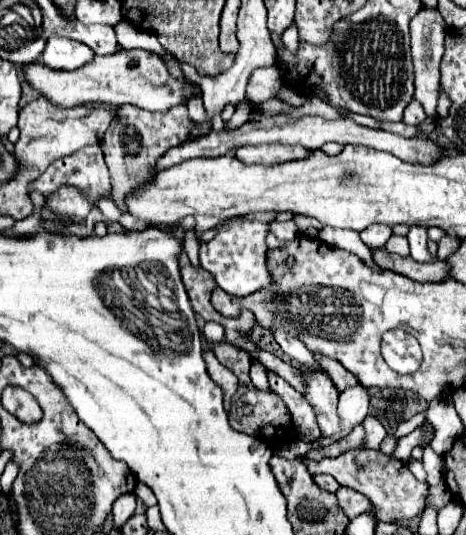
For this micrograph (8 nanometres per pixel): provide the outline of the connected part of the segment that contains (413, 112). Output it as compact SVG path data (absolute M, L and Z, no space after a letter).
M413 100L407 108L405 108L405 116L403 116L403 122L405 124L421 124L425 120L425 112L423 112L423 106L417 102L417 100Z

